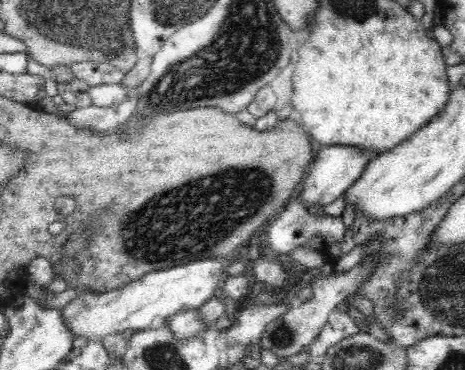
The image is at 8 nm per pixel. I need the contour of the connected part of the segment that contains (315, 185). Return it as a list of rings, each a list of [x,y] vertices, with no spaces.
[[[322,146],[316,154],[311,171],[306,174],[307,178],[303,183],[298,198],[304,206],[326,206],[337,200],[341,194],[350,187],[350,184],[355,182],[355,179],[362,173],[365,165],[373,160],[373,155],[365,149],[351,146]]]

